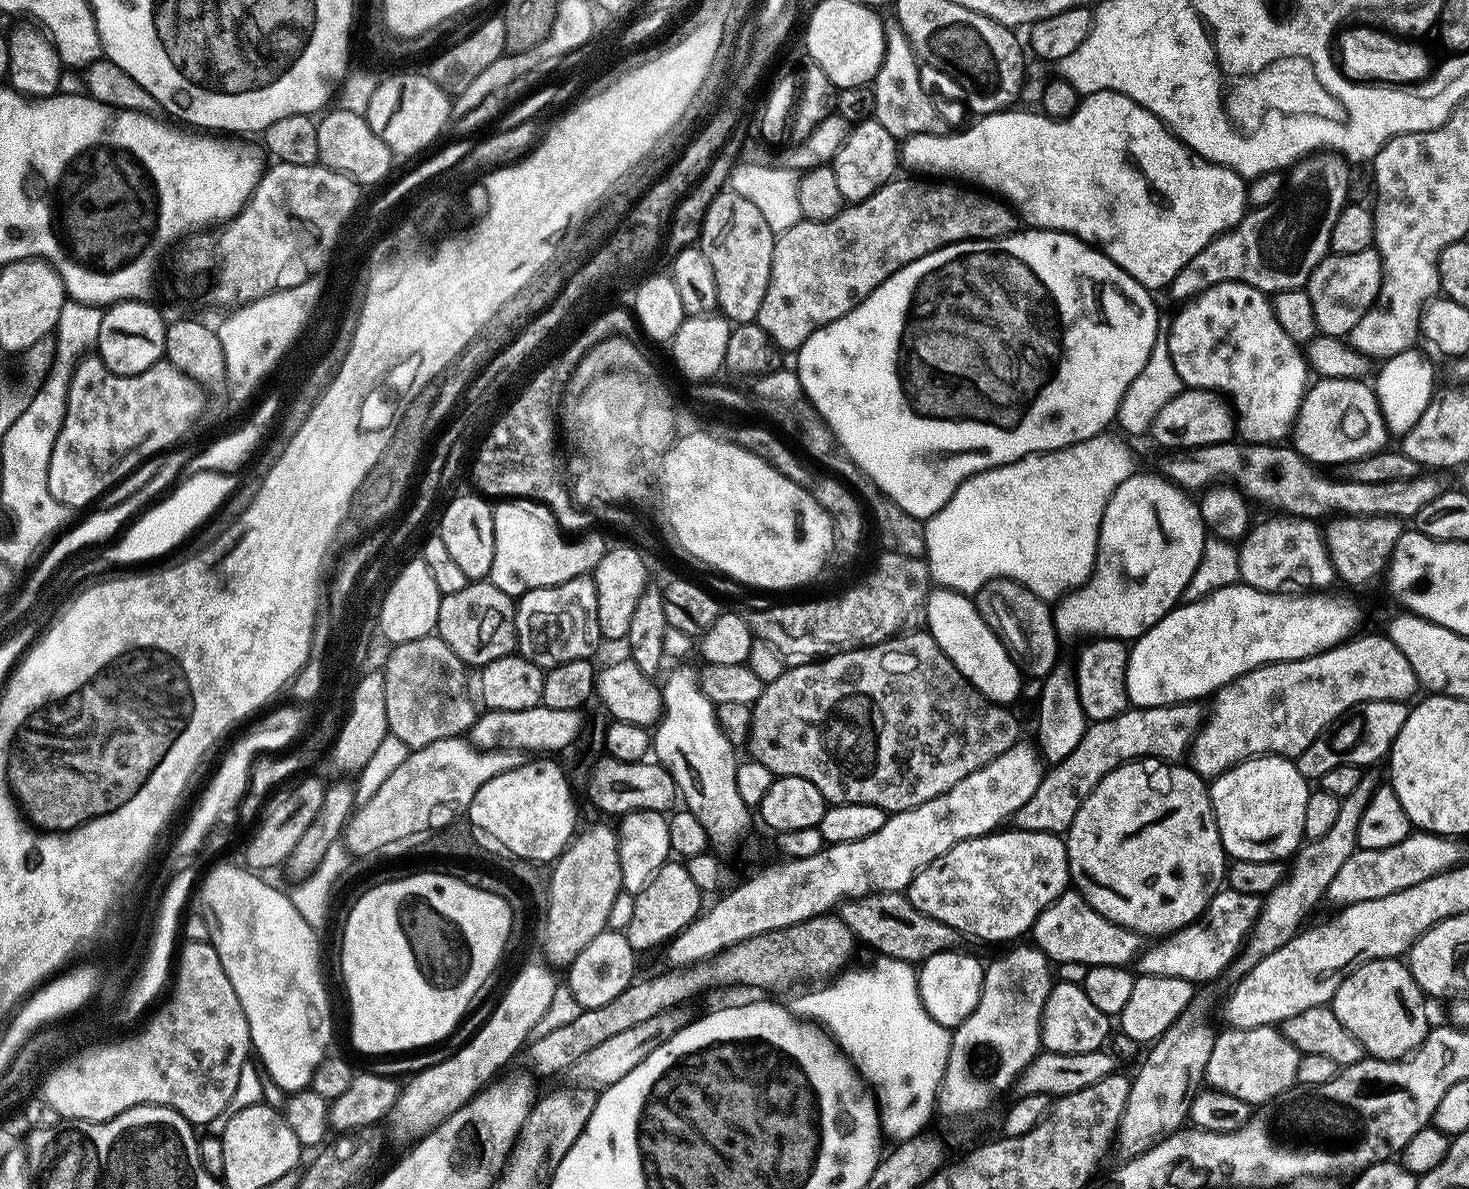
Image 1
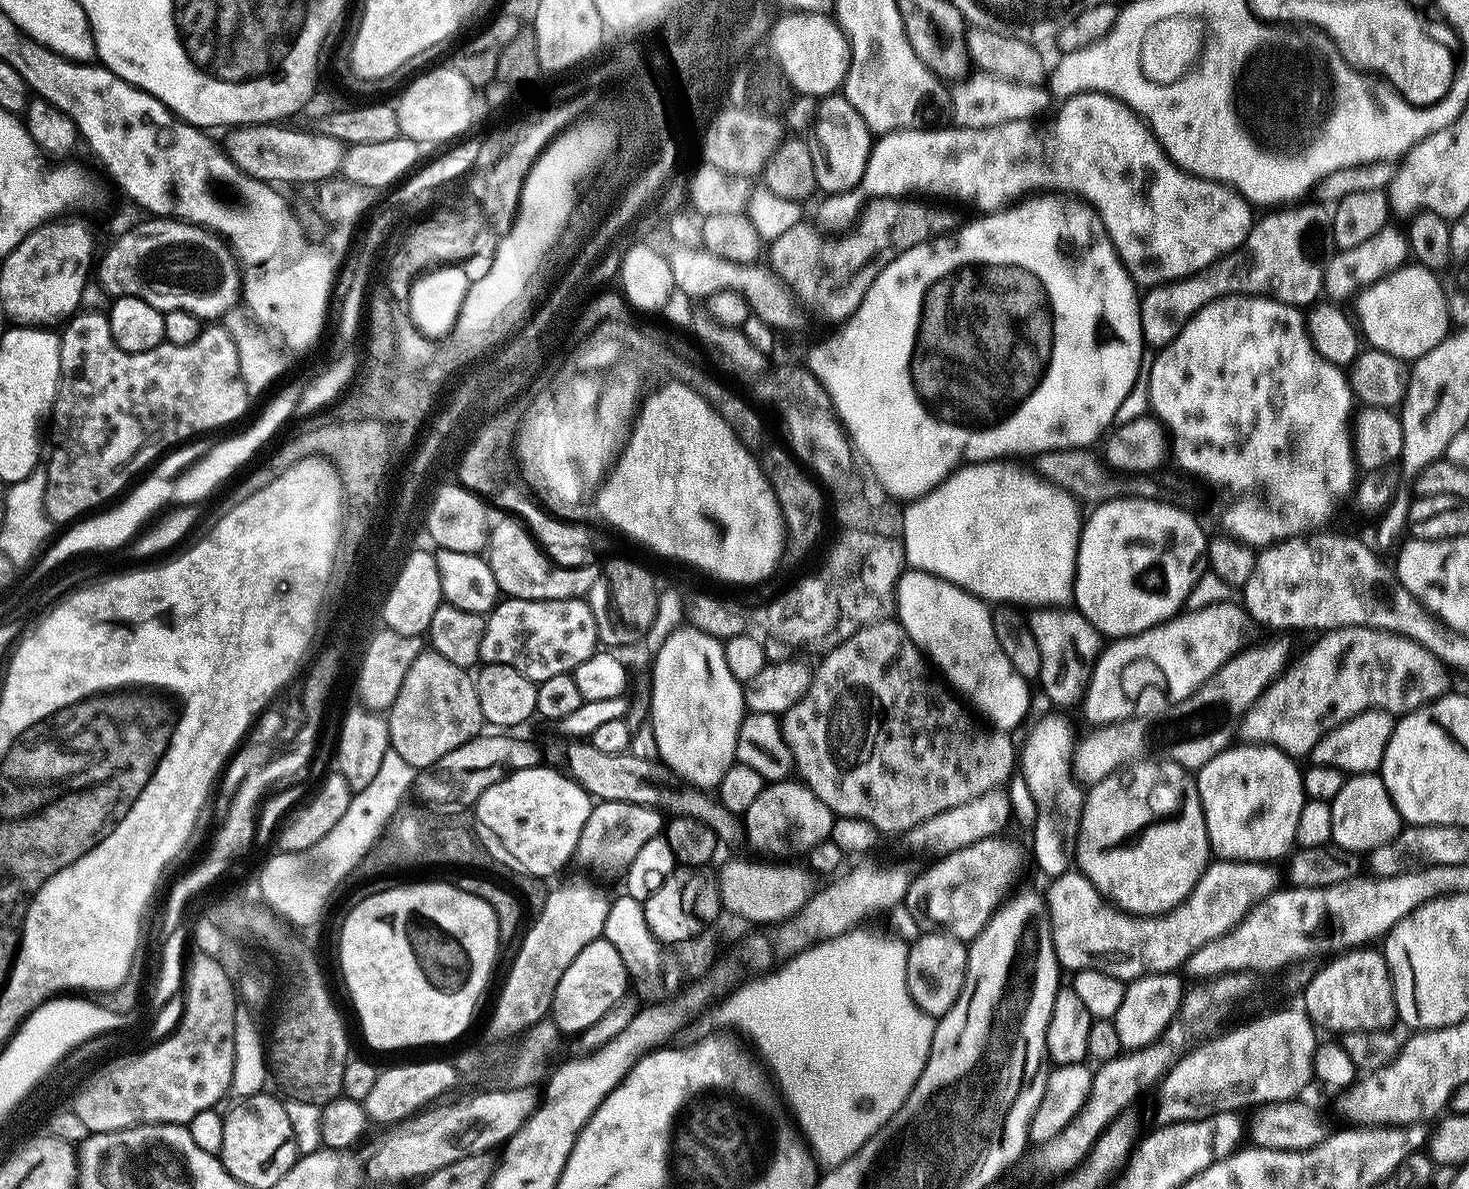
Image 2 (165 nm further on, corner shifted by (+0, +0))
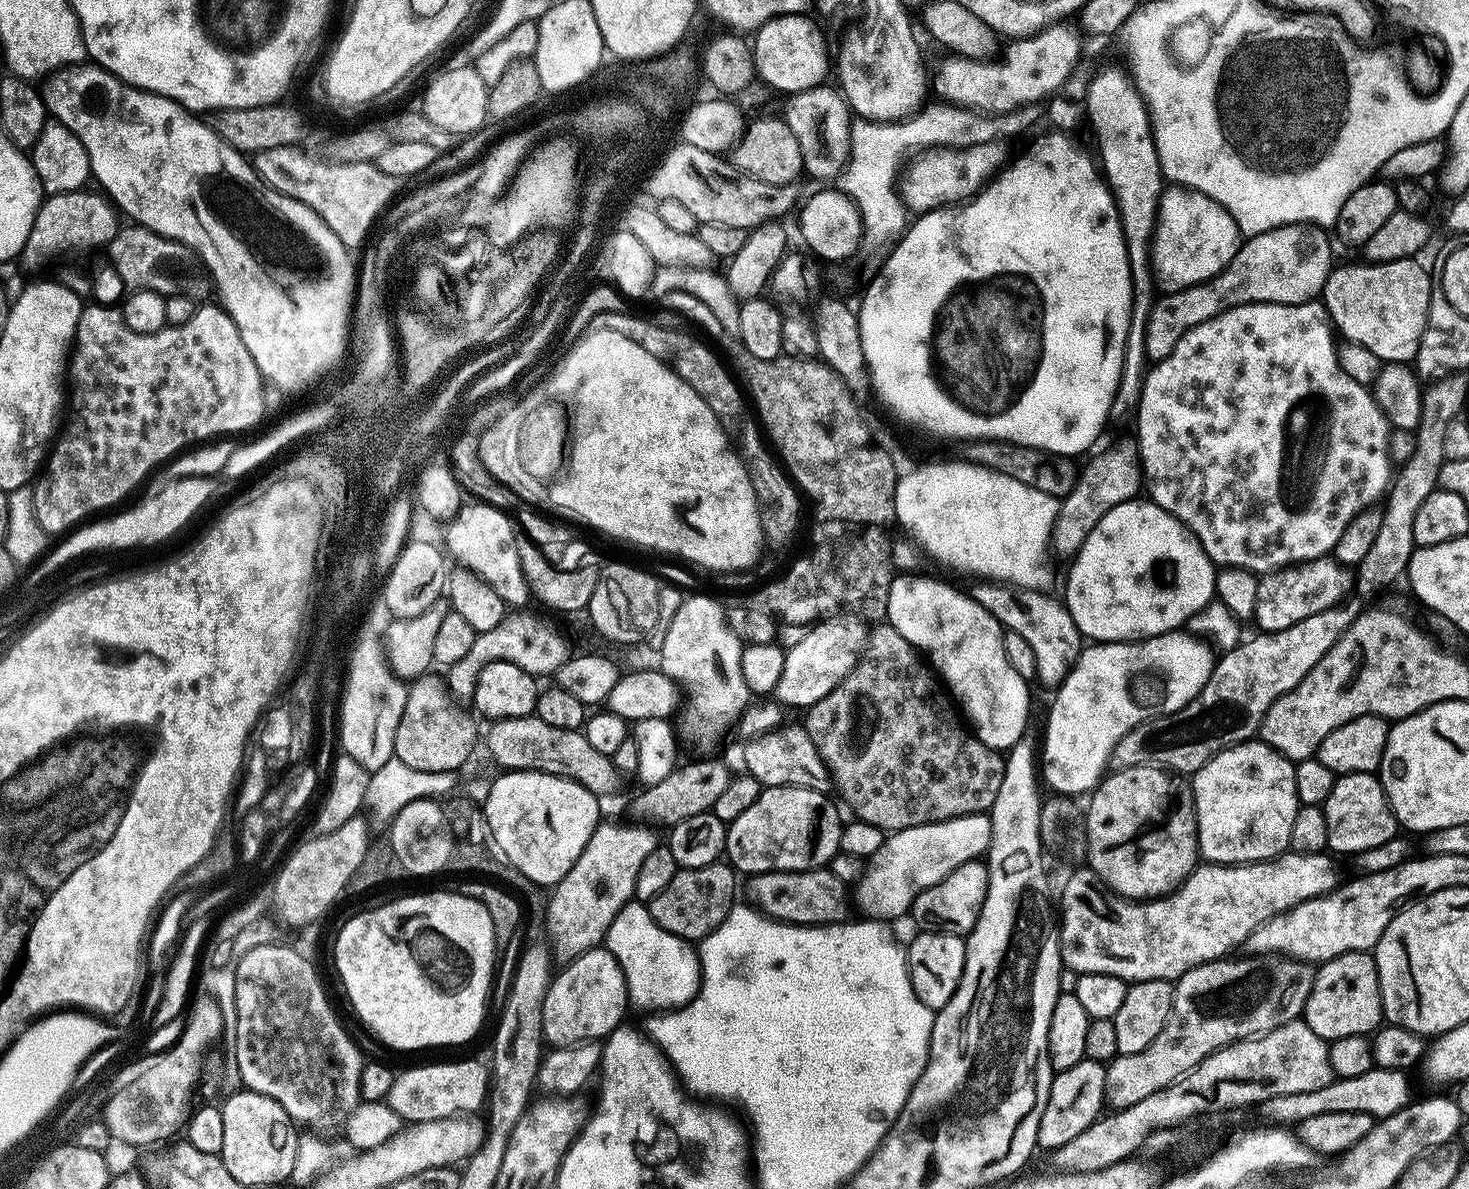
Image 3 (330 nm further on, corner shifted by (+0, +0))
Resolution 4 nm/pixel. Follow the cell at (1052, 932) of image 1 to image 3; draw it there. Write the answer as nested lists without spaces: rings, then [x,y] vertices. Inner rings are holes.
[[[1287,851],[1281,855],[1275,856],[1273,860],[1258,860],[1254,864],[1213,864],[1211,862],[1201,863],[1195,868],[1189,876],[1186,877],[1183,884],[1170,892],[1166,896],[1158,896],[1155,900],[1129,900],[1126,896],[1120,896],[1115,890],[1101,878],[1096,871],[1087,866],[1081,866],[1072,877],[1064,884],[1064,897],[1059,897],[1058,908],[1058,931],[1060,934],[1060,959],[1063,967],[1072,968],[1078,974],[1089,972],[1090,974],[1110,974],[1117,976],[1129,982],[1138,980],[1166,980],[1175,982],[1179,980],[1182,974],[1186,974],[1192,968],[1197,968],[1200,964],[1207,964],[1209,960],[1219,960],[1227,957],[1231,948],[1243,945],[1250,938],[1250,934],[1254,934],[1254,930],[1258,930],[1258,926],[1262,926],[1270,918],[1274,918],[1278,914],[1282,914],[1288,908],[1298,906],[1302,902],[1306,902],[1310,898],[1318,898],[1325,896],[1328,892],[1336,891],[1341,883],[1342,877],[1336,869],[1336,864],[1331,860],[1333,857],[1328,854],[1298,854],[1294,851]]]

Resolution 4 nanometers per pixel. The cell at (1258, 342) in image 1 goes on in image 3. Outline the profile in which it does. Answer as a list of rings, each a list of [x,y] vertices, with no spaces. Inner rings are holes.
[[[1319,299],[1307,300],[1305,304],[1243,304],[1186,330],[1172,353],[1147,369],[1140,406],[1134,413],[1137,436],[1134,443],[1140,449],[1140,471],[1147,499],[1180,521],[1204,547],[1213,565],[1263,574],[1328,556],[1349,522],[1385,499],[1394,479],[1394,464],[1392,468],[1392,456],[1388,453],[1390,425],[1371,391],[1342,370],[1338,344],[1332,341],[1332,336],[1334,328],[1328,310]]]

